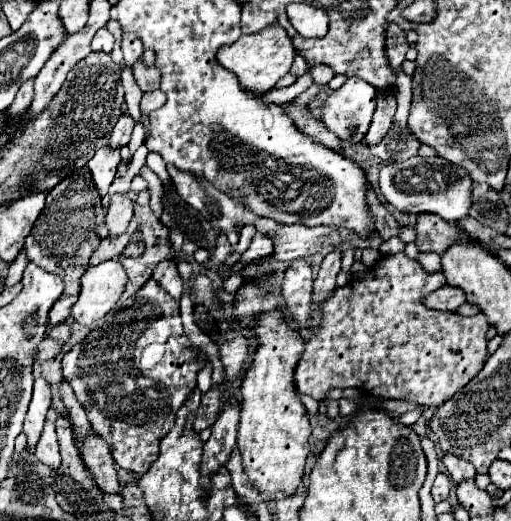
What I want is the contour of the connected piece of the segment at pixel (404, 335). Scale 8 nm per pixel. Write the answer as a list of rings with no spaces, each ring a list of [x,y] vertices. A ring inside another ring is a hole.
[[[405,253],[385,255],[363,277],[353,277],[347,285],[337,287],[321,305],[321,325],[311,327],[313,311],[313,279],[309,265],[299,265],[293,261],[285,271],[281,295],[285,299],[287,315],[295,321],[299,335],[303,337],[305,351],[295,367],[295,387],[299,393],[307,393],[313,399],[325,399],[329,387],[361,387],[383,399],[405,399],[417,405],[437,409],[455,393],[459,393],[485,365],[487,359],[487,339],[489,321],[483,313],[473,317],[459,315],[455,311],[435,311],[429,309],[423,299],[447,283],[443,271],[429,273],[417,261],[409,259]]]

